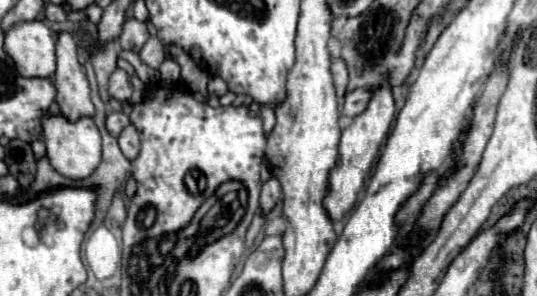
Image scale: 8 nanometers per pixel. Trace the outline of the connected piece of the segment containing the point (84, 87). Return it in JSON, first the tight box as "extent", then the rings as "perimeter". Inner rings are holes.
{"extent":[50,31,94,117],"perimeter":[[[60,31],[56,39],[56,73],[50,77],[56,85],[56,101],[66,117],[88,117],[94,115],[94,105],[90,101],[90,87],[84,69],[78,63],[78,43],[72,33]]]}

